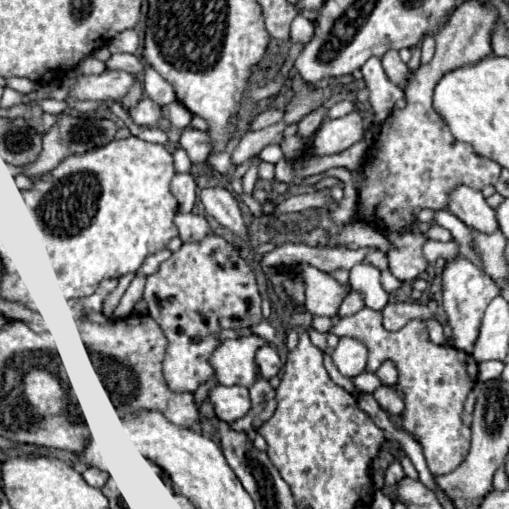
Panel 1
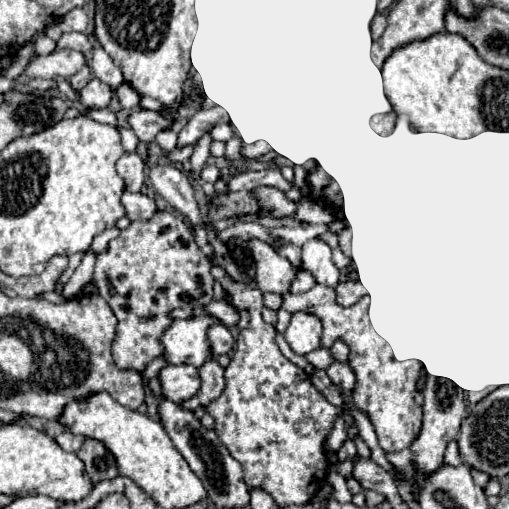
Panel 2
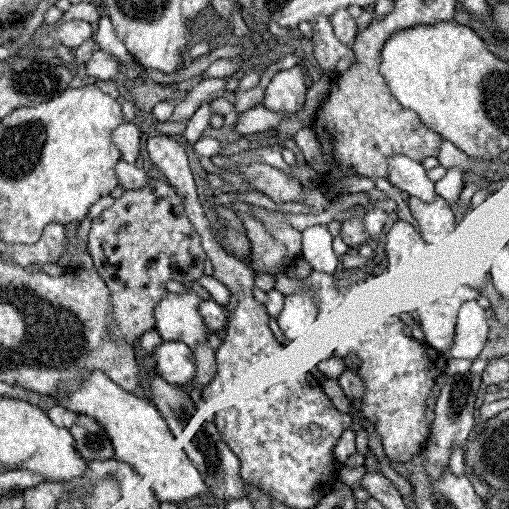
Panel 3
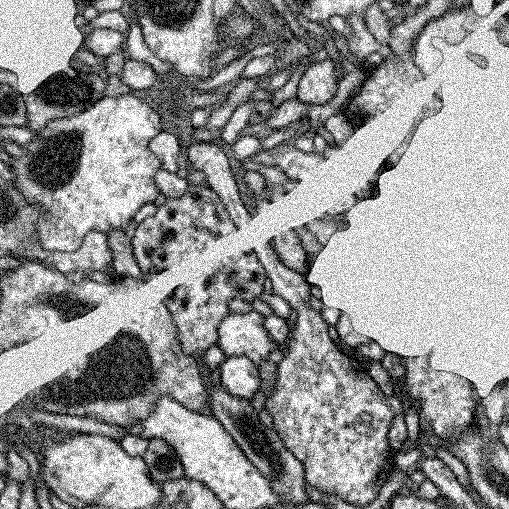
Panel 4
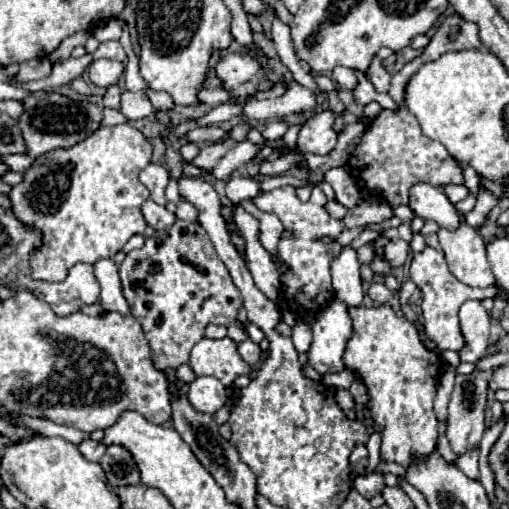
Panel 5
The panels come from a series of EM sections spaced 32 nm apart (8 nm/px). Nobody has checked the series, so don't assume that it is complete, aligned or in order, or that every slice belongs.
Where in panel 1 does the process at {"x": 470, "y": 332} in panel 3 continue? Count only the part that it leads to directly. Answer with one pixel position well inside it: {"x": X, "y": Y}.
{"x": 494, "y": 342}

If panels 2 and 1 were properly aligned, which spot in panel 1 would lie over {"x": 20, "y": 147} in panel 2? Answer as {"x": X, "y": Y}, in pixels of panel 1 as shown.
{"x": 73, "y": 167}

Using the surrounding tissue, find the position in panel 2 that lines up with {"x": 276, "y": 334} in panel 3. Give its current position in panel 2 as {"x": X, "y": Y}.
{"x": 283, "y": 350}

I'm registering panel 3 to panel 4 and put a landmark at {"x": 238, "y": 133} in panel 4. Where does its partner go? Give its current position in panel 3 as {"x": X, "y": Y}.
{"x": 199, "y": 132}

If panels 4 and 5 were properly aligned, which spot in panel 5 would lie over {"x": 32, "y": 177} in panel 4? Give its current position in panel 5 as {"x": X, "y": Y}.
{"x": 24, "y": 204}

